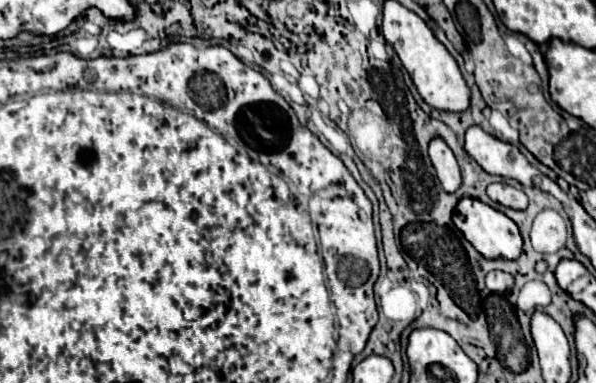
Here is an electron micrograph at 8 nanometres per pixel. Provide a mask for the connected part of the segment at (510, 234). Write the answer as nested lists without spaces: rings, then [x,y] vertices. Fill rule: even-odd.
[[[462,197],[454,209],[452,221],[456,227],[460,227],[464,237],[476,247],[476,251],[480,251],[486,259],[518,259],[518,255],[522,253],[522,237],[516,223],[508,219],[504,213],[482,203],[480,199]]]

